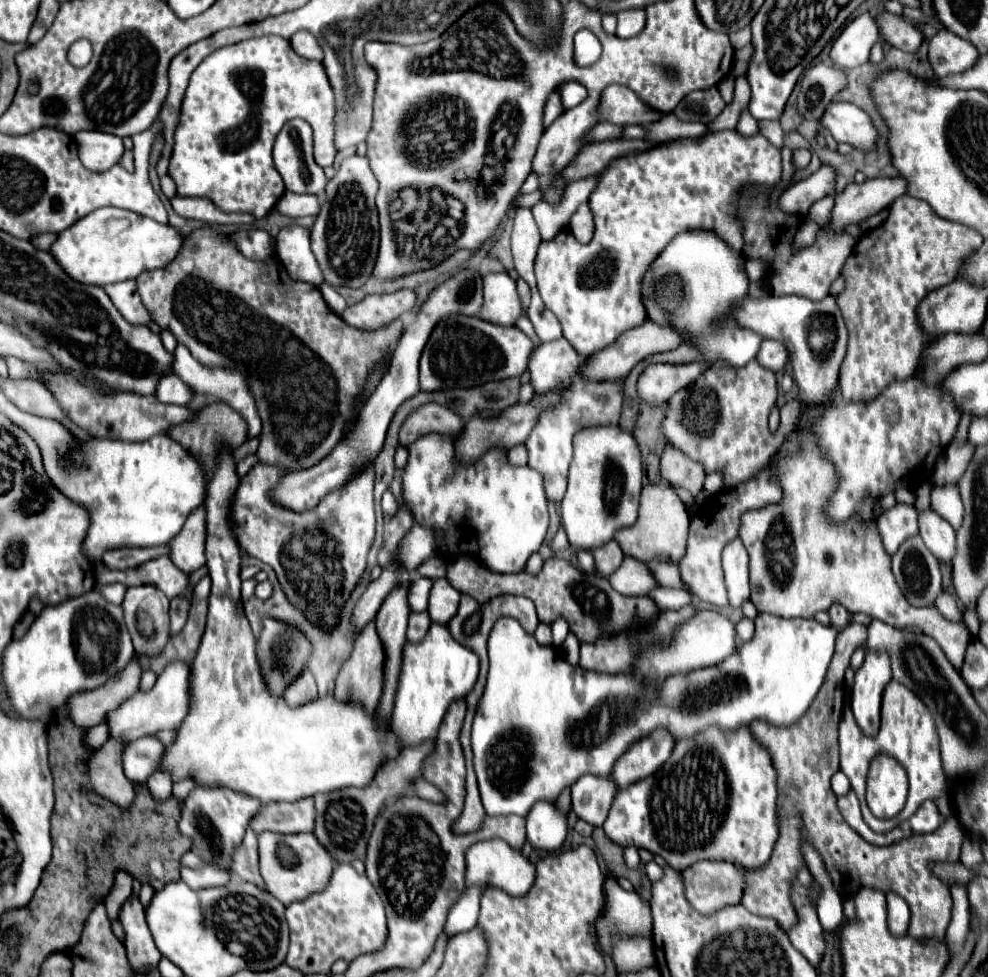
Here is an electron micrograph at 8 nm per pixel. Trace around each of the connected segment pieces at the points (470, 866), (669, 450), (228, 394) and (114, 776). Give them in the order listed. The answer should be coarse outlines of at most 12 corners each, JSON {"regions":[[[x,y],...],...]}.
{"regions":[[[489,839],[467,851],[467,887],[525,895],[535,865]],[[665,447],[659,463],[669,487],[703,489],[703,465]],[[185,345],[175,349],[177,377],[229,403],[247,421],[249,437],[261,419],[249,381],[231,369],[209,369]],[[125,741],[89,761],[95,792],[123,809],[135,799],[121,765]]]}

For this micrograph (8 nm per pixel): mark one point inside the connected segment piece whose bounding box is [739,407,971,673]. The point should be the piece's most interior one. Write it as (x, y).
(799, 564)

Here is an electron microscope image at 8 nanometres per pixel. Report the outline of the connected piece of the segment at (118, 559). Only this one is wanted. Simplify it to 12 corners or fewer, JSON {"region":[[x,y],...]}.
{"region":[[119,547],[105,551],[111,569],[129,569],[169,547]]}

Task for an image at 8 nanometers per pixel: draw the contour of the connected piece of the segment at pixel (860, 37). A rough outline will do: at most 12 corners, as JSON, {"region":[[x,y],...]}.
{"region":[[869,13],[855,17],[835,39],[831,61],[841,69],[869,61],[879,41]]}

